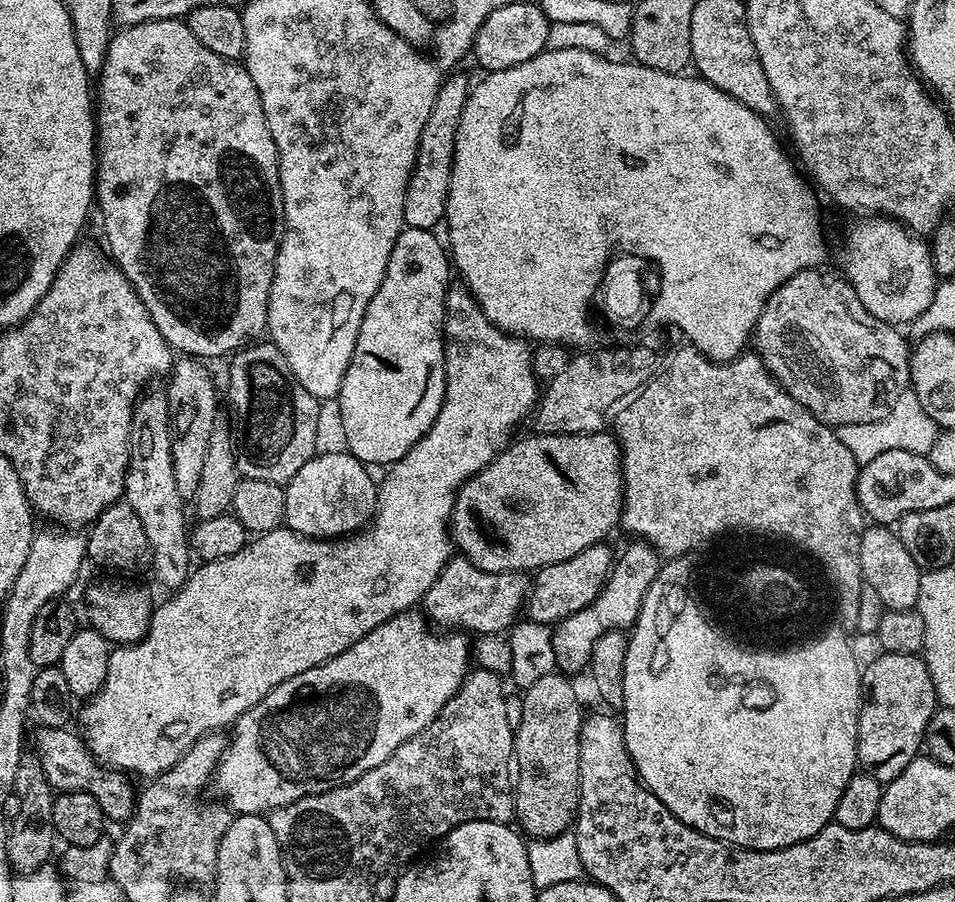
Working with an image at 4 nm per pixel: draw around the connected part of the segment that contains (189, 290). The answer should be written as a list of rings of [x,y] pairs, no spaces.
[[[183,19],[151,20],[141,24],[121,27],[113,35],[106,50],[102,70],[98,73],[100,85],[94,88],[94,115],[96,117],[96,187],[94,204],[100,208],[104,219],[104,236],[108,239],[107,251],[111,259],[126,274],[134,286],[138,298],[146,306],[158,334],[177,353],[188,358],[209,358],[235,353],[251,345],[256,336],[268,326],[268,299],[270,282],[274,278],[274,262],[278,258],[280,243],[284,237],[284,199],[280,185],[280,163],[266,126],[262,110],[262,98],[254,86],[243,63],[233,62],[206,50]]]

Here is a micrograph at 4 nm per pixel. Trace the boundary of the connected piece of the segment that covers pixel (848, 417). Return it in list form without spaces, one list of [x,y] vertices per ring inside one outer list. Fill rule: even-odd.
[[[819,267],[804,268],[770,294],[754,333],[758,355],[767,366],[768,373],[787,390],[790,398],[798,401],[823,424],[859,426],[886,419],[889,408],[900,392],[909,387],[912,379],[910,344],[904,341],[905,333],[899,327],[874,318],[874,314],[862,306],[847,279],[820,271],[824,270]]]

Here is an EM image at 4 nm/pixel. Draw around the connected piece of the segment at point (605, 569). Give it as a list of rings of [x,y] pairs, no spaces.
[[[601,542],[582,550],[582,554],[574,554],[574,558],[566,558],[566,562],[554,562],[554,566],[546,566],[535,573],[530,584],[526,601],[527,619],[534,623],[555,626],[570,614],[578,614],[604,588],[608,576],[614,567],[614,552],[607,548],[607,543]]]

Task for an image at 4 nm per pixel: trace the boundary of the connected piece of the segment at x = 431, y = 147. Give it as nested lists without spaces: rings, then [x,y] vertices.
[[[460,70],[445,75],[440,81],[438,98],[434,98],[430,118],[426,118],[426,126],[422,126],[422,138],[418,142],[418,154],[406,190],[404,223],[407,227],[432,230],[437,227],[436,223],[444,220],[454,162],[454,142],[458,134],[458,122],[462,122],[462,110],[466,106],[469,91],[470,80],[467,80]]]

